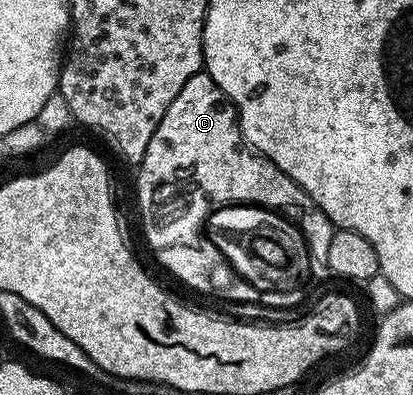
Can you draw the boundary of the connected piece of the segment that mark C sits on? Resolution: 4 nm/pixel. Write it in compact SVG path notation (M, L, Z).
M199 73L184 81L184 89L180 89L176 101L168 105L168 113L164 113L164 121L160 121L156 133L152 133L152 141L148 141L148 149L141 163L137 164L136 171L136 209L150 209L152 193L176 193L182 197L182 203L186 203L188 209L192 209L194 203L210 207L210 199L258 199L258 203L270 203L270 207L275 207L287 224L296 228L305 242L306 250L310 252L311 272L327 270L328 253L332 250L332 237L336 230L334 222L324 213L324 209L320 209L320 205L316 205L316 201L312 201L312 197L308 197L308 193L304 193L299 183L288 177L288 173L281 171L271 159L265 159L251 150L242 137L234 104L210 75Z

